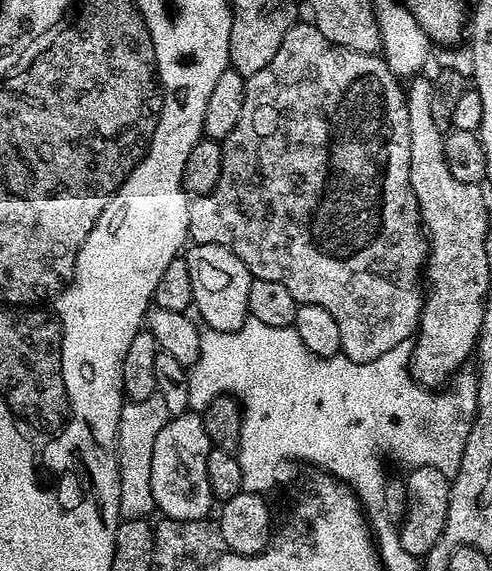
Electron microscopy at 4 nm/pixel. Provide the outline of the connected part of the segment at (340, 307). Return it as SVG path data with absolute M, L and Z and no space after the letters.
M296 23L285 35L277 55L273 55L273 59L269 59L261 71L246 78L246 83L245 103L241 103L237 127L233 127L233 131L229 131L221 143L221 179L217 179L217 187L213 187L211 193L196 196L190 202L187 236L197 245L217 243L221 247L229 247L229 251L233 251L233 255L237 255L237 259L249 267L254 280L273 279L283 283L299 305L325 307L325 311L337 319L342 356L357 363L369 363L385 355L385 351L393 351L397 343L408 340L416 332L419 312L425 300L421 274L427 264L427 242L421 232L419 204L409 183L409 115L400 80L382 56L349 51L329 43L329 39L325 39L325 35L321 35L313 23Z

